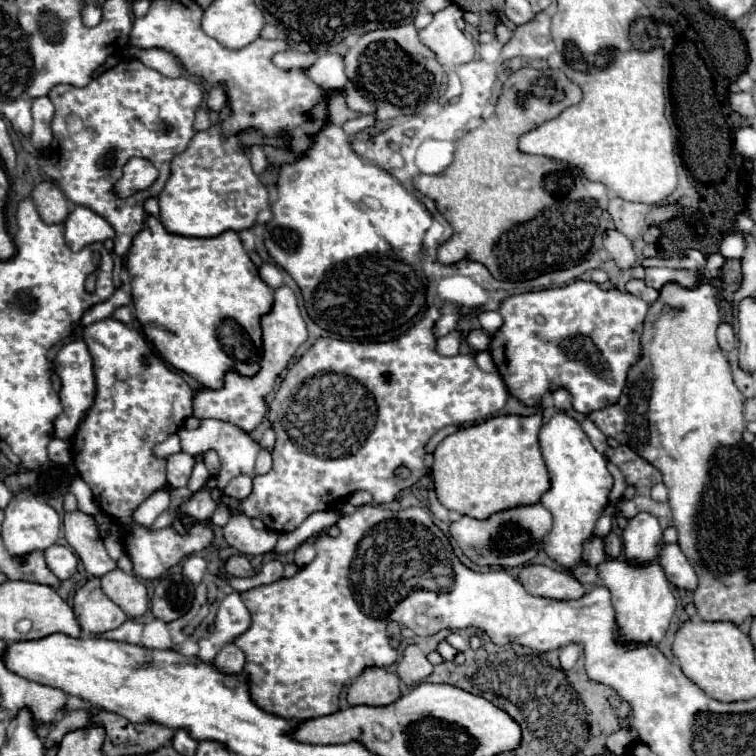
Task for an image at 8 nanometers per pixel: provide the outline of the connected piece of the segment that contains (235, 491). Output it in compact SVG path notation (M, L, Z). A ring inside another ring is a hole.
M239 475L239 477L229 481L229 485L223 489L223 493L227 497L233 497L233 499L245 499L251 493L251 487L253 487L253 477L251 475Z

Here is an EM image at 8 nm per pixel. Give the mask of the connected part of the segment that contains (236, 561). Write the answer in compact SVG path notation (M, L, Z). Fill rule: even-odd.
M243 555L231 557L231 559L227 561L227 565L225 565L225 571L227 571L229 575L233 575L233 577L253 577L253 575L255 575L255 569L251 567L249 559L243 557Z

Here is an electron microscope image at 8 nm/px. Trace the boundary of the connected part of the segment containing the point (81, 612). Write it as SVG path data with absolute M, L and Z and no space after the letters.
M95 577L77 589L73 613L85 633L105 633L117 629L127 619L127 615L109 597L105 597L99 579Z

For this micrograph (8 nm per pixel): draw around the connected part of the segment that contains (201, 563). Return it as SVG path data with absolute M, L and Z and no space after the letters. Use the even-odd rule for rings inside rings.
M191 557L185 561L185 567L183 567L183 573L187 579L191 579L193 583L199 583L203 579L207 571L207 563L203 557Z

